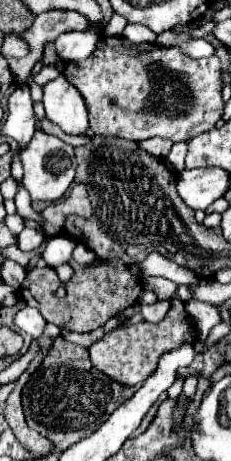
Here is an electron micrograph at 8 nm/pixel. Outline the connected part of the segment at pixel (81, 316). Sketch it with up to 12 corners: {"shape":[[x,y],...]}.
{"shape":[[120,259],[76,271],[56,297],[34,267],[20,297],[50,323],[92,331],[136,303],[142,281]]}

